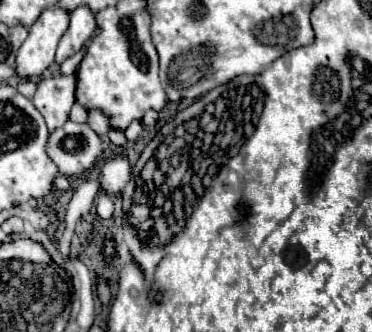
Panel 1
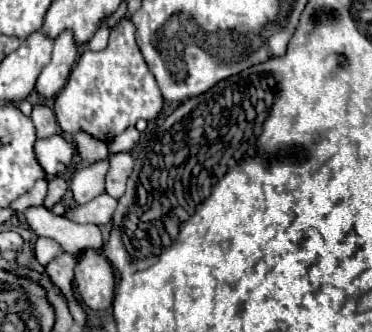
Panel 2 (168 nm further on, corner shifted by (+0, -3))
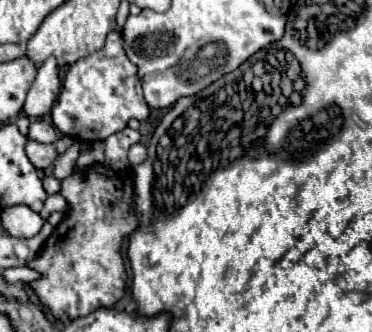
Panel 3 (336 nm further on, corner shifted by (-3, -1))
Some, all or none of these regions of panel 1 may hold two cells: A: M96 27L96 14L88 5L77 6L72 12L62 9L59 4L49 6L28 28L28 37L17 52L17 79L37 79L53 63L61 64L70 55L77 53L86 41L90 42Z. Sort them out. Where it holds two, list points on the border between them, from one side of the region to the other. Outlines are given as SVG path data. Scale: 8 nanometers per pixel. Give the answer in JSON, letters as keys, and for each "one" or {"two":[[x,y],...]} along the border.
{"A":{"two":[[71,12],[68,26],[56,47],[54,54],[55,62]]}}

